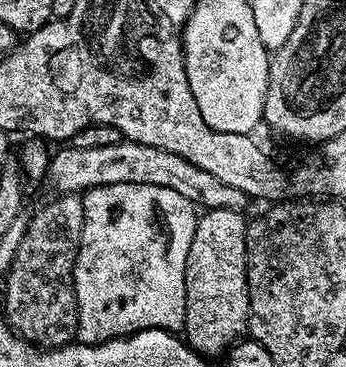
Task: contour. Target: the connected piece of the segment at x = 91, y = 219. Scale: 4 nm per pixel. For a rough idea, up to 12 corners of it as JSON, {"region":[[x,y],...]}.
{"region":[[83,192],[76,339],[183,332],[193,200]]}

